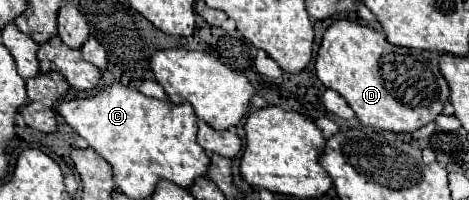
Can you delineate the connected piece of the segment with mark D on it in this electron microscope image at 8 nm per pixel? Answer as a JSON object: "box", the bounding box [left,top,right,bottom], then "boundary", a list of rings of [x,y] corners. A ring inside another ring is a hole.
{"box":[316,20,448,132],"boundary":[[[334,20],[334,24],[326,28],[316,54],[316,74],[326,88],[336,90],[348,102],[364,126],[388,132],[414,132],[426,126],[442,112],[448,100],[448,84],[444,82],[434,58],[428,58],[424,50],[394,46],[386,42],[382,32],[350,20]]]}

